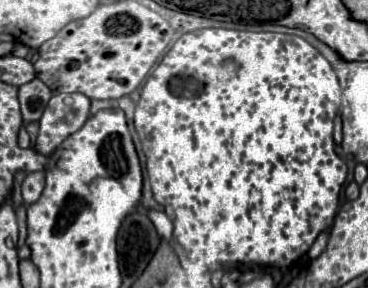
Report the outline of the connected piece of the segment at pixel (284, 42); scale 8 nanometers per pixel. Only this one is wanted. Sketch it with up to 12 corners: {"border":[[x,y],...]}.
{"border":[[182,34],[134,126],[174,240],[286,270],[338,210],[304,38]]}

